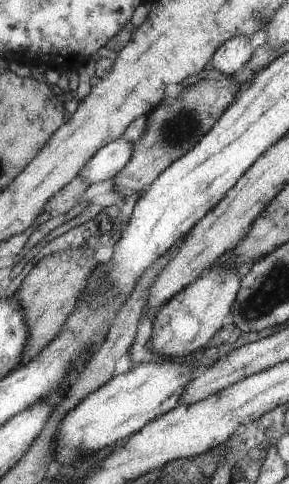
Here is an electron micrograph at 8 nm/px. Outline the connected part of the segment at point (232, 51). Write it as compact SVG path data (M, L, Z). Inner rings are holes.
M237 35L227 39L215 53L211 55L210 65L224 76L234 75L240 66L252 57L252 47L248 44L248 37Z

